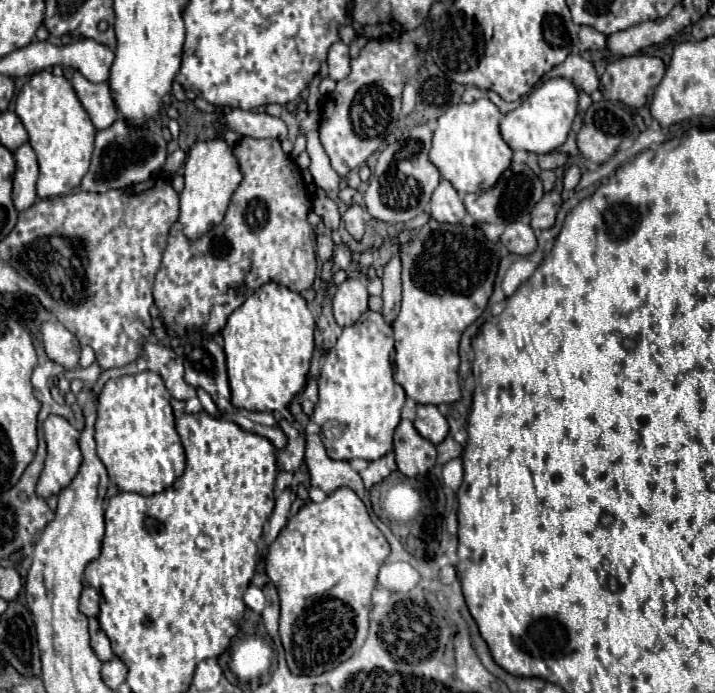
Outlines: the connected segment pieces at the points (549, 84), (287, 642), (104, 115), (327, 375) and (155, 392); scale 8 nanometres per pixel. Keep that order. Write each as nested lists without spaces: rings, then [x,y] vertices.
[[[551,78],[539,84],[519,108],[505,114],[501,120],[501,136],[509,144],[511,150],[527,150],[535,154],[547,154],[557,150],[565,140],[577,116],[577,100],[579,88],[573,80],[567,78]]]
[[[349,488],[335,490],[323,502],[301,506],[269,546],[267,576],[275,584],[281,600],[279,636],[285,648],[287,666],[293,674],[323,674],[349,660],[365,642],[369,630],[371,592],[377,584],[381,564],[391,554],[389,542],[371,522],[365,504]]]
[[[73,72],[71,84],[97,130],[109,128],[117,120],[117,108],[115,108],[109,84],[105,82],[93,84],[81,72]]]
[[[365,312],[361,320],[353,326],[343,328],[343,334],[337,338],[335,348],[327,354],[321,376],[319,376],[319,402],[313,410],[313,422],[321,428],[321,438],[327,448],[327,454],[333,460],[351,460],[363,458],[367,462],[379,460],[393,448],[393,432],[401,418],[401,408],[405,404],[405,390],[393,380],[393,330],[383,320],[381,314]]]
[[[139,372],[109,380],[97,398],[97,456],[121,492],[151,496],[169,488],[185,470],[185,452],[175,430],[169,394],[159,374]]]

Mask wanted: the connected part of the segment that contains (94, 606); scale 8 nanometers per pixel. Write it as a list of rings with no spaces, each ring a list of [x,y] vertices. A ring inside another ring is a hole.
[[[85,586],[81,592],[81,600],[79,600],[79,608],[85,616],[97,616],[99,614],[99,592],[91,586]]]

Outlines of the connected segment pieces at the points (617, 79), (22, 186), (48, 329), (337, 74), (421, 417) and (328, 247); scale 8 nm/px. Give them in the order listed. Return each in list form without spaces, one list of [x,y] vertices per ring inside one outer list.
[[[625,56],[607,64],[599,90],[607,100],[621,102],[629,108],[641,108],[649,90],[659,86],[665,64],[655,56]]]
[[[23,144],[15,152],[15,162],[17,162],[17,172],[13,176],[13,204],[21,212],[33,206],[33,202],[37,200],[35,184],[39,176],[39,166],[37,166],[37,156],[29,144]]]
[[[45,322],[41,326],[41,334],[43,334],[43,346],[47,356],[61,364],[65,370],[75,370],[75,366],[79,364],[79,342],[77,338],[67,332],[59,322]]]
[[[339,40],[335,42],[331,48],[329,48],[329,58],[327,58],[327,64],[329,64],[329,78],[333,80],[341,80],[349,74],[349,46]]]
[[[417,406],[417,420],[415,428],[423,438],[433,444],[439,444],[449,434],[449,424],[445,416],[437,410],[437,406]]]
[[[329,232],[319,234],[319,236],[317,236],[317,256],[319,256],[321,260],[329,260],[329,258],[333,256],[333,250],[335,250],[335,244],[333,244]]]

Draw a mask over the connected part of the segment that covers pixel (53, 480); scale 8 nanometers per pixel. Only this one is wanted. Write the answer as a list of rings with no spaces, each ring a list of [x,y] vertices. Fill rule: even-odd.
[[[49,416],[43,424],[47,440],[47,460],[37,482],[37,496],[59,496],[71,484],[83,462],[79,450],[79,432],[61,416]]]

